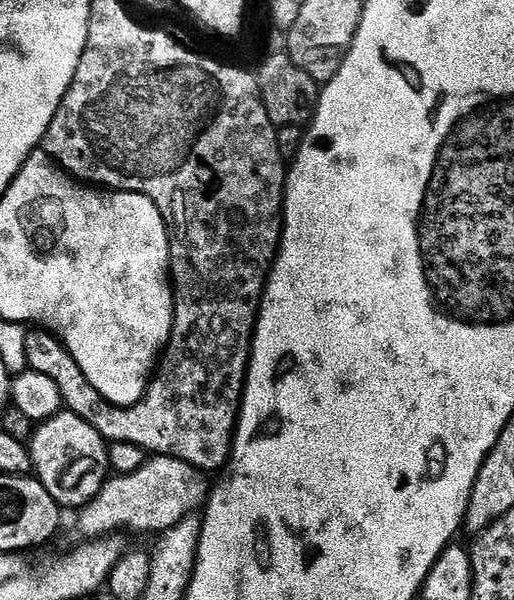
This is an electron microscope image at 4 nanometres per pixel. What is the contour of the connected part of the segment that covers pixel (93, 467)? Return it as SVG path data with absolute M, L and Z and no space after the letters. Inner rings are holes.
M68 410L58 412L49 420L40 421L34 427L27 447L35 479L65 510L80 510L90 504L111 472L107 442L97 433L95 426L83 422L79 414Z

